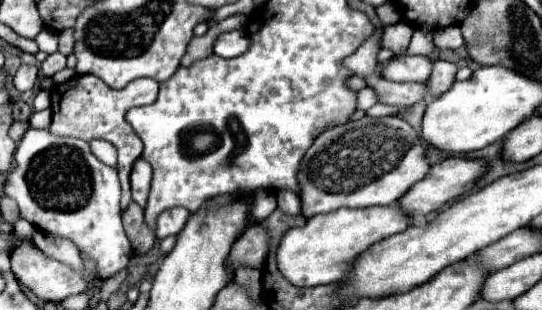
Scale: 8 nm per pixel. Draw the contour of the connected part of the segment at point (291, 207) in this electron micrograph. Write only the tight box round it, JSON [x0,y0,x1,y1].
[276,190,300,214]

